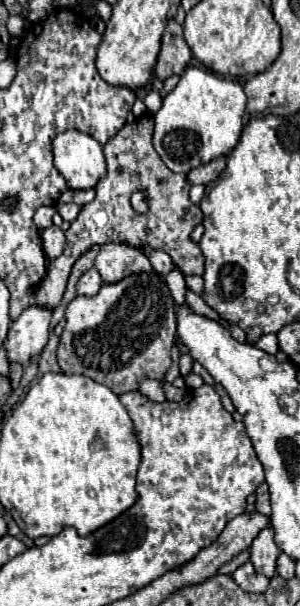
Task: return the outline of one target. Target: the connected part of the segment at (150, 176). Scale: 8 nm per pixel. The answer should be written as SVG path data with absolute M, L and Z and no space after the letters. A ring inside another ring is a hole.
M143 114L135 122L125 124L119 130L119 134L113 136L105 144L107 176L101 178L99 184L95 186L95 192L97 192L95 200L91 204L83 206L77 220L71 222L71 228L65 232L65 238L67 238L65 250L57 260L49 262L47 274L37 288L35 304L55 308L63 298L67 278L69 278L73 264L79 260L81 254L85 254L95 244L101 246L107 242L121 242L121 244L129 244L133 248L149 246L153 250L167 252L175 260L175 264L181 268L181 272L185 272L185 276L205 272L203 252L201 252L199 244L195 244L191 240L193 228L203 222L203 212L199 206L195 206L189 200L189 188L195 184L209 184L209 182L217 180L219 174L225 170L227 158L221 156L221 158L211 160L209 164L189 170L187 174L175 174L175 172L167 170L167 166L163 164L163 160L157 156L157 152L153 148L153 142L151 142L153 126L155 126L155 122L153 122L151 114ZM137 190L143 190L147 194L147 206L149 206L147 214L139 214L131 206L131 194ZM115 212L121 212L121 220L119 220L121 236L117 232L113 232L113 214Z

